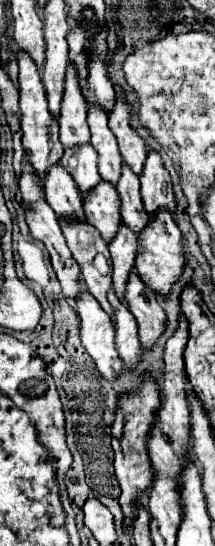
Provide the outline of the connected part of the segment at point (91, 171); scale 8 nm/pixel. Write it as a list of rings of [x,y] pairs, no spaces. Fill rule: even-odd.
[[[91,144],[79,146],[77,150],[67,148],[61,158],[61,166],[65,166],[69,174],[73,174],[73,180],[77,182],[83,200],[85,194],[89,194],[89,190],[93,190],[93,186],[101,182],[101,176],[97,172],[97,152],[93,150]]]

